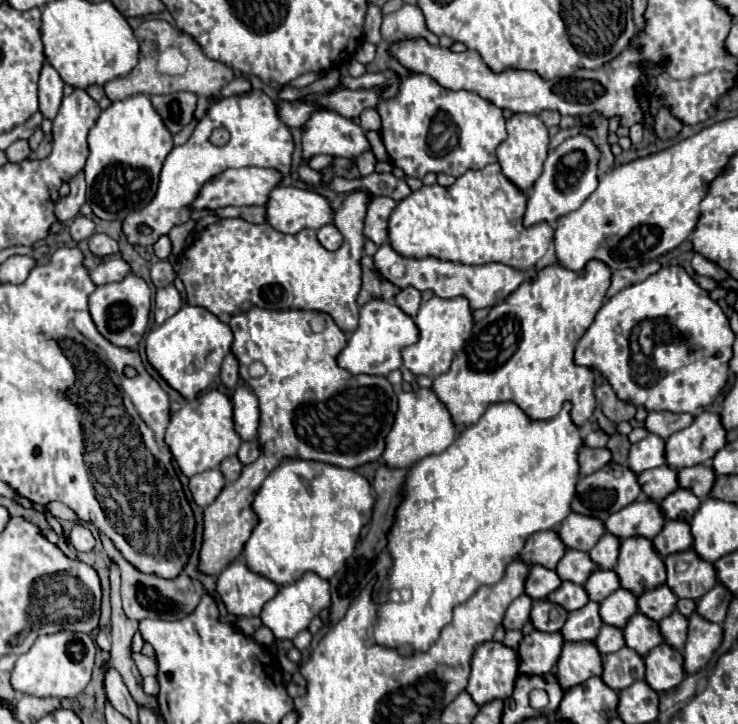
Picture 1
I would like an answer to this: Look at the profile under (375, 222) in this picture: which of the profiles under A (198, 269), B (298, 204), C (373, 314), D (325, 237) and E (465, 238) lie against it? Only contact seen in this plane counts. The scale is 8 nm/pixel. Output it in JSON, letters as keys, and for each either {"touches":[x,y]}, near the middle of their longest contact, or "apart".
{"A":{"touches":[364,218]},"B":"apart","C":"apart","D":"apart","E":{"touches":[387,223]}}

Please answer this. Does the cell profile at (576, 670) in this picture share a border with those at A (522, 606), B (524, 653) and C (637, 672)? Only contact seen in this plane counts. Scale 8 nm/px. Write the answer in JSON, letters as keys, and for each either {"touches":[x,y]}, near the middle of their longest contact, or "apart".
{"A":"apart","B":{"touches":[558,657]},"C":{"touches":[602,665]}}

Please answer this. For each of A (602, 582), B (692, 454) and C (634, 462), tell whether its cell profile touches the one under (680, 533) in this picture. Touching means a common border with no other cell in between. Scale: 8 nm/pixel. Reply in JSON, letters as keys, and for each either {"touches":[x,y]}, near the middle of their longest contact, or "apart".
{"A":"apart","B":"apart","C":"apart"}

